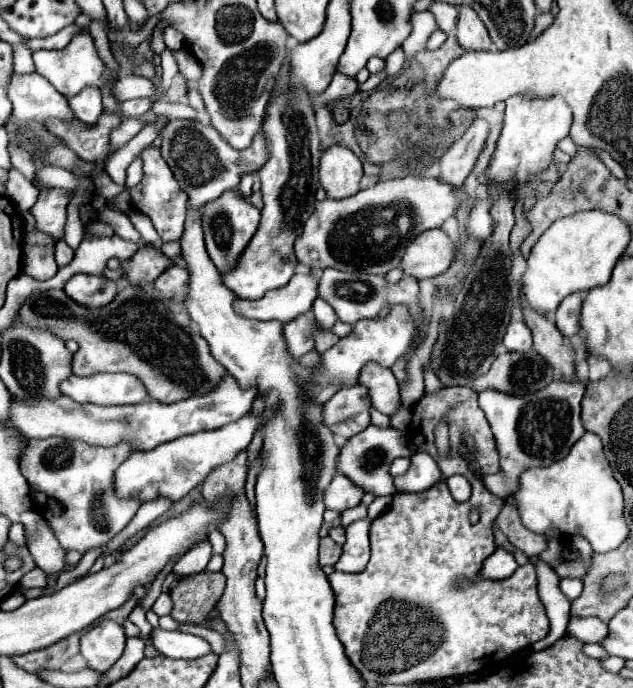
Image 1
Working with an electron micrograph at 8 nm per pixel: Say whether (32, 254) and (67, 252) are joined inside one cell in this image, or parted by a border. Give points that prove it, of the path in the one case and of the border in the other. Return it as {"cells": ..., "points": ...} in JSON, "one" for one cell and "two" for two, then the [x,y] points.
{"cells":"two","points":[[59,239],[58,243],[56,244],[54,254],[57,265],[60,268]]}

